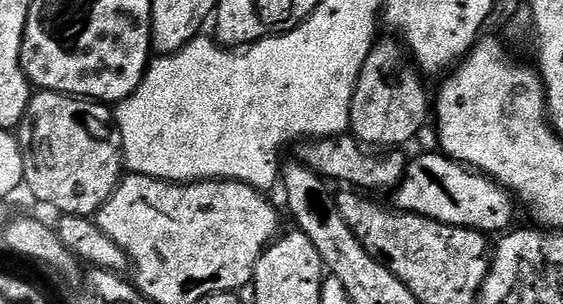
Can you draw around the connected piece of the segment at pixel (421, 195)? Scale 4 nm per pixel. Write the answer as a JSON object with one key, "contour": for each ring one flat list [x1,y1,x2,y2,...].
{"contour":[[433,152,418,157,405,172,403,169,394,192,395,207,399,211,412,212,415,216,425,216,455,228,472,228,475,232,485,234,500,234,513,227,514,200,505,188,487,176]]}

